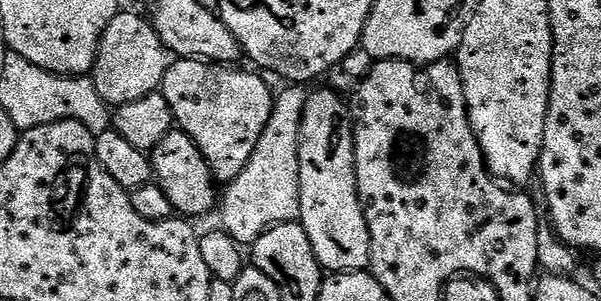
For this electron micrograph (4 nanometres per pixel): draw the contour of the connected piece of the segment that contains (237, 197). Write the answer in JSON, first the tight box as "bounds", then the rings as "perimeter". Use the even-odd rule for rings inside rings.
{"bounds":[221,83,309,247],"perimeter":[[[291,83],[278,90],[271,103],[269,123],[241,175],[221,193],[221,229],[240,247],[254,246],[255,240],[273,226],[299,221],[299,131],[309,93],[302,84]]]}

